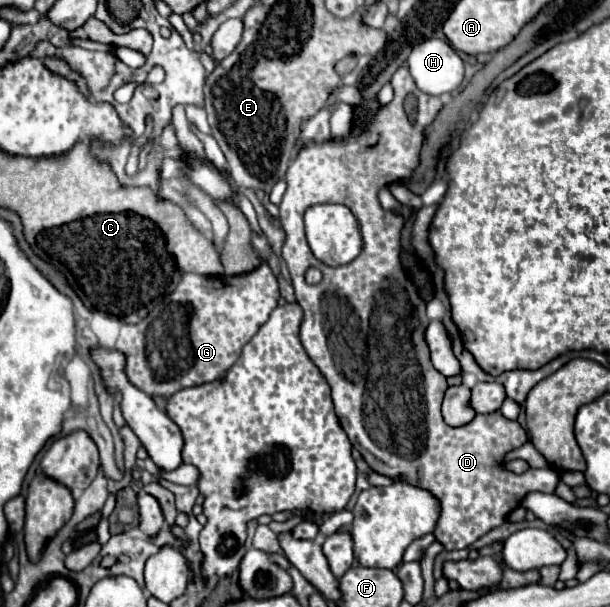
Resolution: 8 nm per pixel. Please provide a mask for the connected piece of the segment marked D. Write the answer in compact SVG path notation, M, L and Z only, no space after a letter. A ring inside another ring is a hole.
M394 88L394 100L386 106L380 106L372 120L362 120L362 108L354 108L354 118L350 134L342 138L330 138L324 142L306 142L296 158L292 160L286 172L286 192L280 202L280 224L286 230L286 242L282 248L282 258L288 264L292 284L296 290L296 300L304 310L304 322L300 328L302 344L320 368L332 388L332 400L340 426L348 436L356 436L360 452L366 456L370 468L392 480L404 480L412 486L428 490L440 502L440 516L434 526L436 542L444 546L446 552L468 548L486 532L498 528L506 522L508 514L520 506L522 498L528 492L554 492L558 484L558 474L552 468L514 474L504 468L504 456L510 450L520 448L528 438L524 428L516 420L508 420L500 410L494 414L476 414L466 426L446 426L442 418L442 398L448 388L446 376L442 376L430 360L430 350L424 338L424 332L430 324L426 316L426 302L420 298L416 284L406 276L400 260L400 234L404 228L404 218L400 214L388 212L378 202L378 190L394 182L408 180L418 166L420 148L424 136L410 124L404 112L404 98L408 94L418 94L416 88ZM322 202L346 204L356 218L360 218L364 248L356 260L344 266L330 268L318 258L314 258L306 232L304 232L304 212ZM310 266L322 270L324 278L320 284L310 286L304 280L304 274Z

